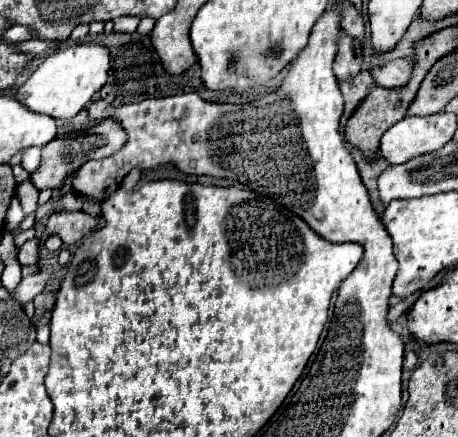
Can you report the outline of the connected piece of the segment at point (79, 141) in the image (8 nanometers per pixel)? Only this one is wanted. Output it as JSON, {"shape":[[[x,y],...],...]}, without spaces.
{"shape":[[[112,117],[104,119],[102,123],[86,129],[86,131],[70,131],[66,135],[60,135],[52,139],[46,147],[42,147],[42,165],[32,173],[32,183],[38,191],[46,187],[60,187],[74,169],[82,167],[90,159],[104,159],[114,155],[118,149],[126,145],[126,131],[120,127],[120,123]]]}

